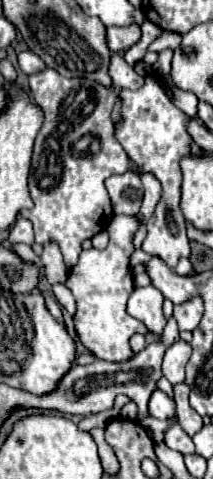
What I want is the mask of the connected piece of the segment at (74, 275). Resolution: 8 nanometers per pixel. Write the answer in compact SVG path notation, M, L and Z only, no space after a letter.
M139 174L139 176L141 176L143 186L147 186L141 214L113 216L113 220L107 226L107 234L109 234L107 248L105 250L95 250L95 248L83 250L77 266L73 266L69 270L69 278L65 282L65 286L71 290L75 304L77 304L77 312L73 316L73 326L75 326L79 342L95 358L109 360L109 362L123 362L125 358L131 358L133 352L129 350L129 338L133 334L137 334L139 330L147 330L143 322L135 320L125 310L127 298L135 290L133 274L129 270L129 258L133 254L133 236L139 230L141 222L147 224L147 220L151 218L151 214L157 206L157 198L161 194L161 184L151 174Z

